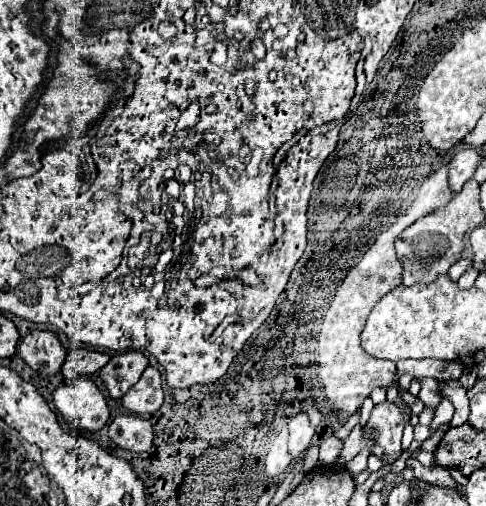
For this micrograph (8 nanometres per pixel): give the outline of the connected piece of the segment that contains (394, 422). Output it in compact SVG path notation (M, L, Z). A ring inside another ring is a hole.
M381 403L371 411L371 417L365 425L365 433L383 447L383 463L391 465L401 457L401 435L409 421L403 409L393 403Z

